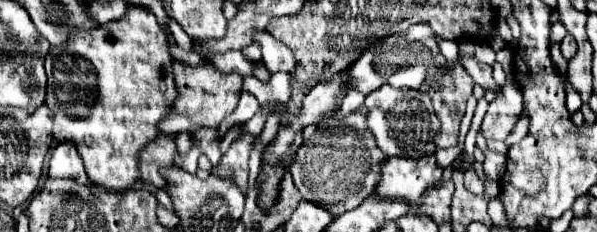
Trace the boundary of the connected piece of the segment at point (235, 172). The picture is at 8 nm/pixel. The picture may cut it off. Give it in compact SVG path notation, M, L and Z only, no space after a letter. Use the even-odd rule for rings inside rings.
M243 135L241 139L233 141L229 151L221 157L219 165L213 169L215 175L227 175L235 179L237 187L241 187L243 193L247 193L247 175L249 175L247 161L249 161L249 151L253 147L253 141L255 137L251 135Z

